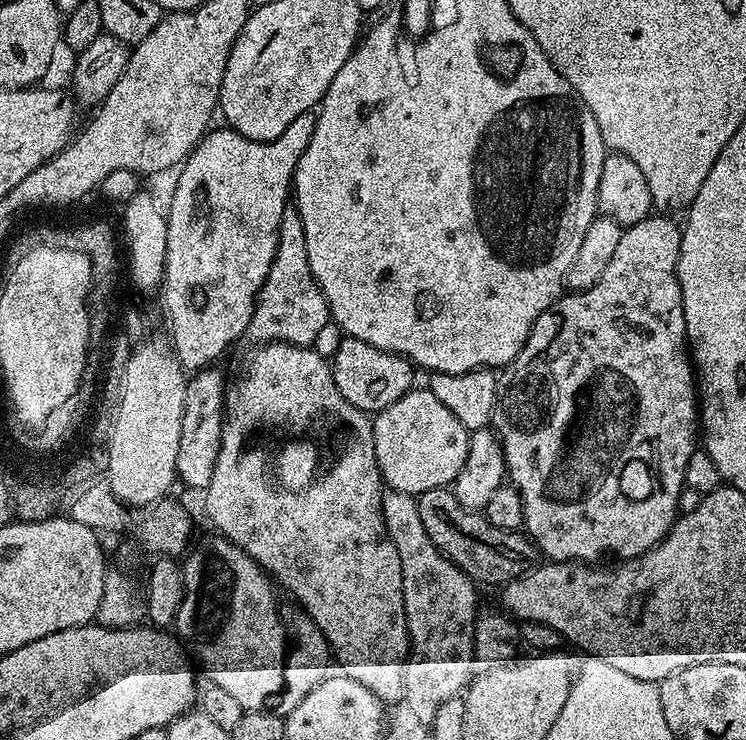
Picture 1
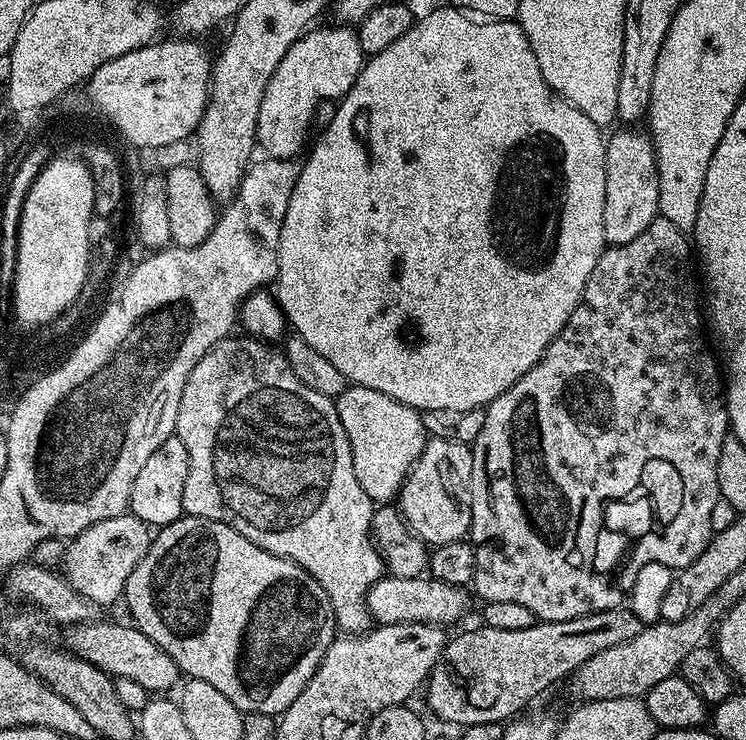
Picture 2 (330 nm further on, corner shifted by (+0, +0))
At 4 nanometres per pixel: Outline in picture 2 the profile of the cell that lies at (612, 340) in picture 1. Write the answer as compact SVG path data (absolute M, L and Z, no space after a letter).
M662 215L634 238L634 242L605 247L584 287L582 298L570 314L566 326L550 342L543 358L530 369L510 390L506 390L484 408L486 422L482 422L482 434L471 445L472 461L472 527L470 543L475 548L474 578L471 587L484 602L518 602L527 606L537 621L566 622L570 618L601 612L613 607L620 596L612 585L612 571L624 560L635 540L644 536L644 544L668 547L666 563L673 570L684 569L702 554L713 530L710 514L714 502L721 500L718 490L718 454L722 454L722 442L730 435L726 388L722 383L722 368L713 349L704 345L706 332L702 327L702 300L698 295L698 280L692 277L694 248L689 237Z

